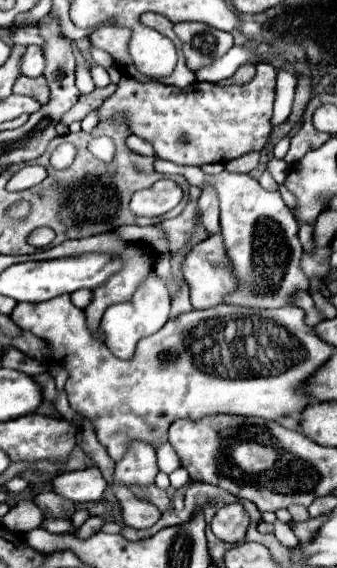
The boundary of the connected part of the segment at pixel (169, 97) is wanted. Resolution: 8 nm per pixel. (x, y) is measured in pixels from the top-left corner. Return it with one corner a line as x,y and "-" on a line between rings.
260,62
256,76
248,84
218,86
210,82
194,82
188,88
166,86
160,80
138,82
122,76
116,92
98,108
100,120
124,112
132,134
152,142
154,152
162,160
174,164
214,164
228,162
248,152
260,152
270,138
272,106
278,68

